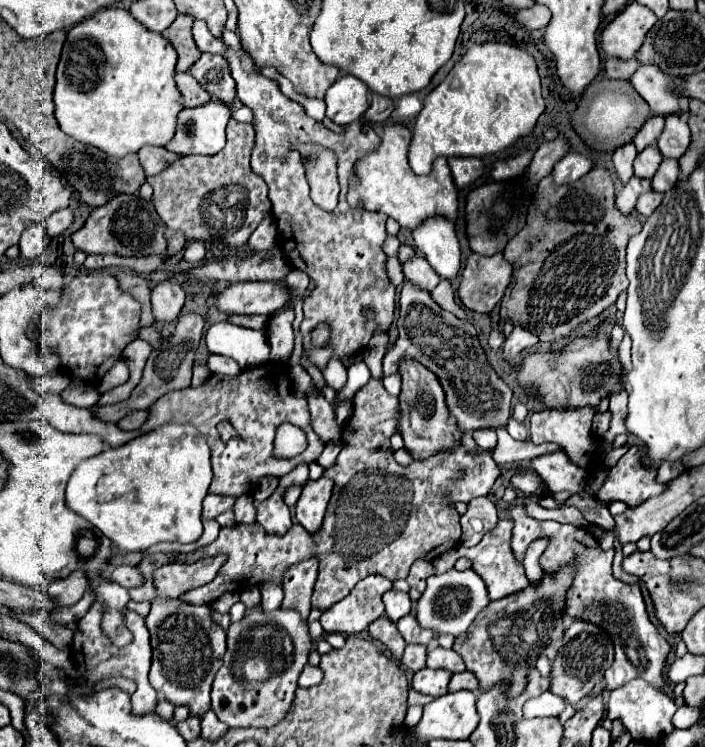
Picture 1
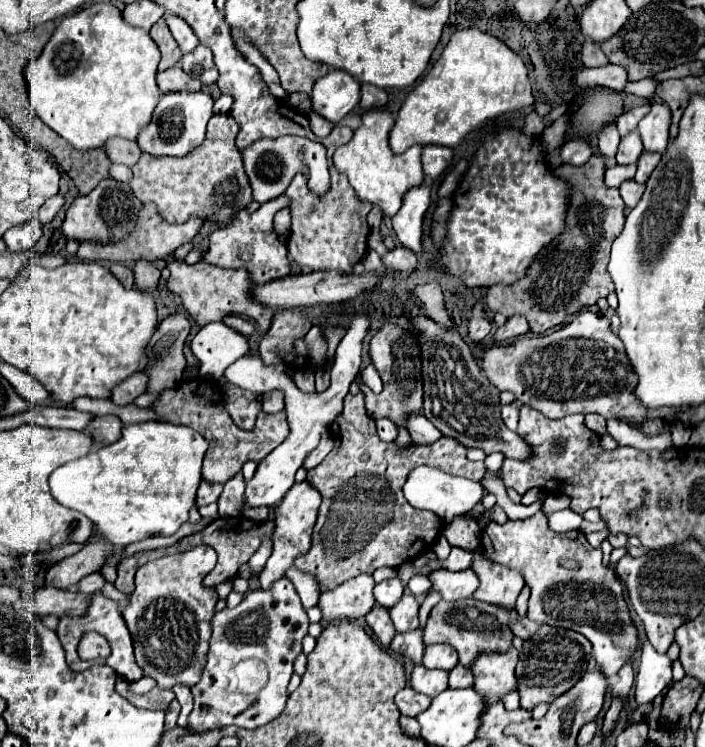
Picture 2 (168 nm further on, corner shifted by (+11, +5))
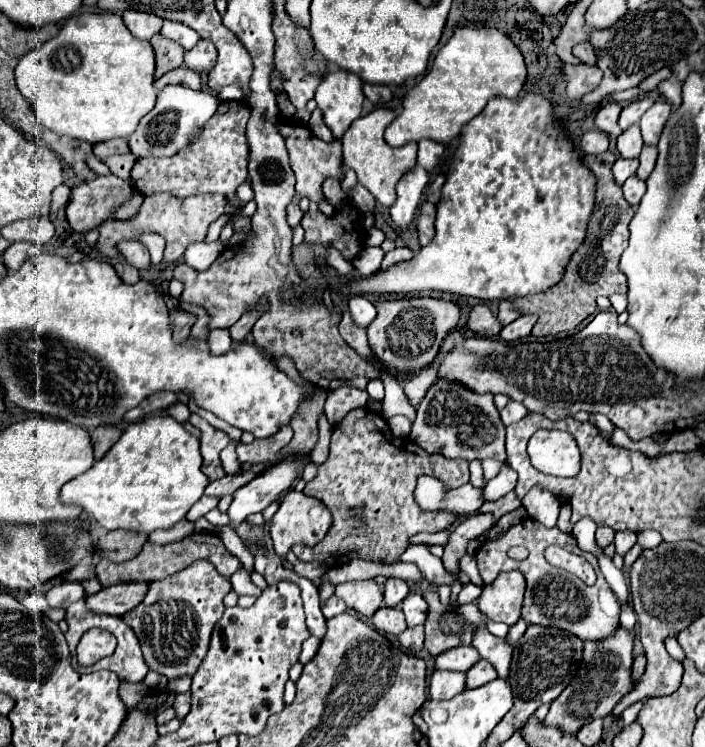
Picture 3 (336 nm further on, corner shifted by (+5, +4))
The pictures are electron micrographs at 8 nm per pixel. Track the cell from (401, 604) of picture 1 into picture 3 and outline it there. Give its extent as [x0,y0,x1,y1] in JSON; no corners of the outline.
[385,577,409,607]

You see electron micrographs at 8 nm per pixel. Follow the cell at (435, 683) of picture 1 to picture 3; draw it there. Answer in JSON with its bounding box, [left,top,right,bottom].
[429,671,465,701]

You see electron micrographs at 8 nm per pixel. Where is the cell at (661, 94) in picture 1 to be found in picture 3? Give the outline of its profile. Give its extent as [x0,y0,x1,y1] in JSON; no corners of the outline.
[561,65,603,99]

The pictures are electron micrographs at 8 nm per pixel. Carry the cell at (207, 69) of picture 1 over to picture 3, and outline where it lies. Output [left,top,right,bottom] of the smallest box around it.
[185,39,217,71]

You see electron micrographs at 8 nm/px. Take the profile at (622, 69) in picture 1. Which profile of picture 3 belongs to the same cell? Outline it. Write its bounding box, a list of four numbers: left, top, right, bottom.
[573,41,595,65]

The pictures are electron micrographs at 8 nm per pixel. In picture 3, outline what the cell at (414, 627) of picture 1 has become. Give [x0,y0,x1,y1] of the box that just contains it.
[401,593,427,627]

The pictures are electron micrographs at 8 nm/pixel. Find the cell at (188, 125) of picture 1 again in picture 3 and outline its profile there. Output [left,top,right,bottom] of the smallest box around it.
[127,85,219,157]

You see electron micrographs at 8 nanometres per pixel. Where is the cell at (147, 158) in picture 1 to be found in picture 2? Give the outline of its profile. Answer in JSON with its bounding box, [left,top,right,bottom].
[105,138,141,166]

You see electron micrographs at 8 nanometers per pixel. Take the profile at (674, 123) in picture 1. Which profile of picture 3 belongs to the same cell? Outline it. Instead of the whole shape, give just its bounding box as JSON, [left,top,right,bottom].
[639,101,671,145]

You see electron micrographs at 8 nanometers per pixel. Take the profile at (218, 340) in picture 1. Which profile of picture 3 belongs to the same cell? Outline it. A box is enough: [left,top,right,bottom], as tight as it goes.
[207,329,233,355]

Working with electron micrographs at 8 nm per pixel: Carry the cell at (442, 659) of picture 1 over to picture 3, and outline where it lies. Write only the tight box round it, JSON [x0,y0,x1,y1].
[435,647,481,671]

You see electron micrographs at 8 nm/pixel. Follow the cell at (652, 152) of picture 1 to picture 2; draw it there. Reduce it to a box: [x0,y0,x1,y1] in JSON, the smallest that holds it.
[617,132,643,164]

